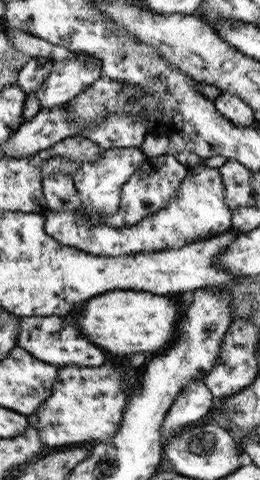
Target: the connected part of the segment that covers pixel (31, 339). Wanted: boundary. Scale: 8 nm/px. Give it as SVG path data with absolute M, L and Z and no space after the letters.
M59 316L19 317L17 346L27 350L34 358L50 365L60 366L102 366L106 362L105 352L92 344L79 329L65 322Z

